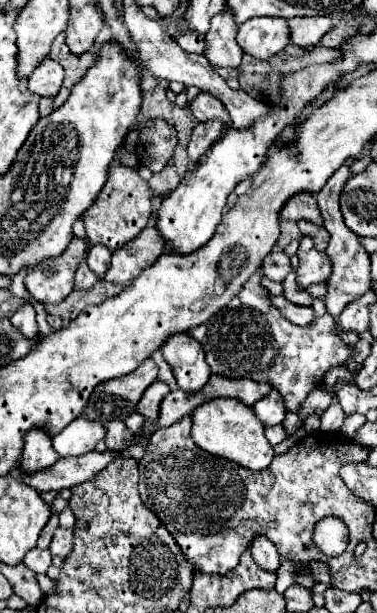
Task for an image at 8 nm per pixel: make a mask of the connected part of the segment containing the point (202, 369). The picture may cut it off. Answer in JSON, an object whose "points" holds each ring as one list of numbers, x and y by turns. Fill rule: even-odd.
{"points":[[177,334,161,346,161,352,167,364,173,368,177,386,185,392,201,390,211,376,211,370,205,362,203,346,189,338,189,334]]}

